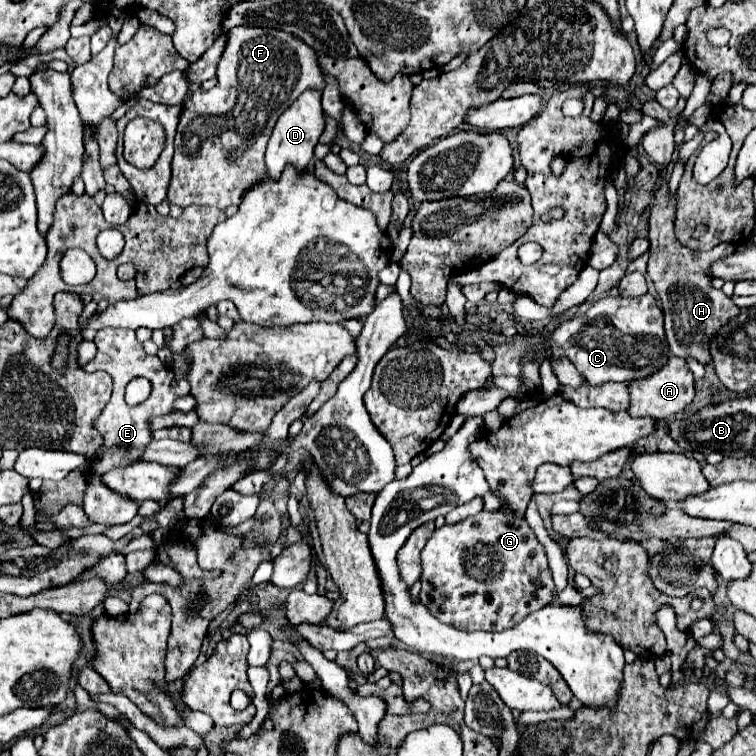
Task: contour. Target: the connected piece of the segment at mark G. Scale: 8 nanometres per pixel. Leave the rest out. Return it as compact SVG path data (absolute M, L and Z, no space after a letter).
M479 512L467 516L455 524L443 524L433 532L429 542L421 552L423 576L421 576L421 604L443 624L459 630L489 630L501 632L515 628L525 616L553 602L553 578L547 566L545 548L529 528L525 520L515 520L515 516L503 516L501 512Z

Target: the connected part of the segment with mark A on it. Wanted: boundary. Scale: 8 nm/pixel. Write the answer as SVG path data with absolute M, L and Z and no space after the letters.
M673 356L659 372L655 372L655 376L647 378L647 380L635 380L629 384L629 392L631 392L631 416L653 416L653 418L669 418L675 416L677 412L683 412L693 396L695 396L695 380L693 380L693 372L689 370L685 360L679 360L677 356Z

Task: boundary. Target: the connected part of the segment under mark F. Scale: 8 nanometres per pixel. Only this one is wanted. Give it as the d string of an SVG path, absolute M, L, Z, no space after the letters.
M239 26L239 28L231 28L227 34L227 48L223 52L223 60L219 62L219 70L217 70L217 86L211 88L209 92L201 92L199 88L195 92L191 92L183 104L183 112L181 112L181 120L177 126L177 136L175 136L175 156L171 162L171 182L167 188L167 200L171 204L177 204L181 208L187 208L189 204L201 204L201 206L217 206L219 210L225 210L231 204L239 204L243 192L265 178L265 148L267 148L267 140L271 136L271 128L275 126L275 120L289 108L289 104L293 104L293 100L297 100L297 96L307 90L307 88L325 88L323 76L319 72L319 64L317 64L317 54L301 40L295 40L291 34L275 30L275 28L257 28L257 26Z

